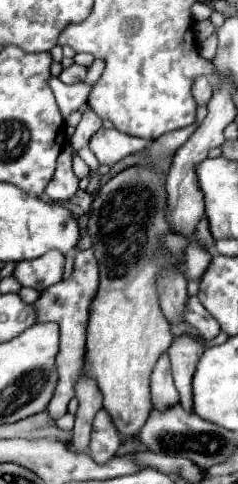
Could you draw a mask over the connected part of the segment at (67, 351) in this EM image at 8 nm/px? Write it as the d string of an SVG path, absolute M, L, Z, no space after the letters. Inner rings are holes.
M93 249L79 251L75 255L73 263L73 273L69 279L61 279L59 283L51 285L41 293L41 297L33 303L37 309L37 323L47 323L53 321L61 329L61 347L57 353L57 373L59 381L55 387L55 393L47 405L47 413L53 419L59 419L67 413L67 403L75 397L75 385L81 377L81 367L83 367L83 355L85 355L85 331L87 331L87 321L89 321L89 311L93 297L97 295L99 289L99 265L93 255Z

